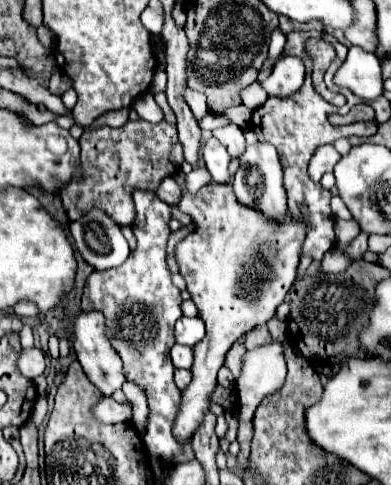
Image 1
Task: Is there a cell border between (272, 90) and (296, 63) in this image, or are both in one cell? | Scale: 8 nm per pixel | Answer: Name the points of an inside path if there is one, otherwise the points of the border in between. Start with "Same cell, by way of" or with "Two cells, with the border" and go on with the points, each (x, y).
Same cell, by way of (273, 83)

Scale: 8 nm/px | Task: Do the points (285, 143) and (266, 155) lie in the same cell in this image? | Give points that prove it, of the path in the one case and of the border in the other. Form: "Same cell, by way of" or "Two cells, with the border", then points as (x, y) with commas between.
Two cells, with the border (259, 141), (268, 142), (277, 149), (282, 164), (282, 171), (284, 172), (284, 187), (288, 196), (289, 212)

